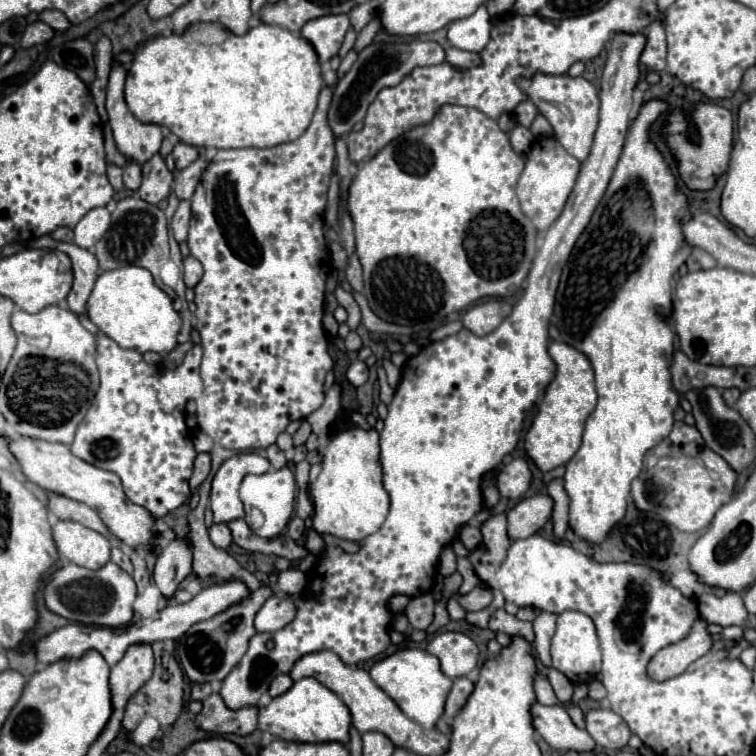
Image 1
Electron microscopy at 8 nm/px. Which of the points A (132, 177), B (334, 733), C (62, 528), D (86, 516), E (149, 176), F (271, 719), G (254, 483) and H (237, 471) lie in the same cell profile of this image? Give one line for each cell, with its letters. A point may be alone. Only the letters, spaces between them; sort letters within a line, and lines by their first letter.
A
B F
C
D
E
G
H

